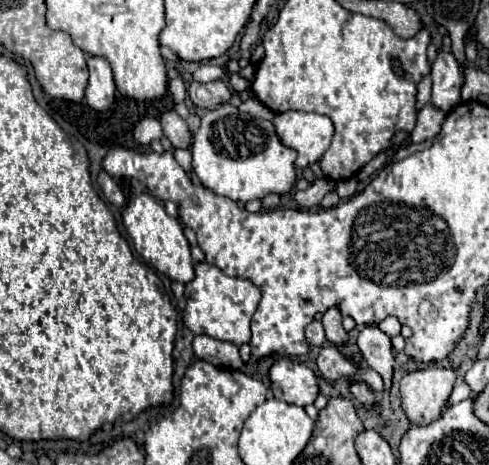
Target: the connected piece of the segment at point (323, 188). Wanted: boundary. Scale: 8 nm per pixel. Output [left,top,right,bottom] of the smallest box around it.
[295,180,331,208]

